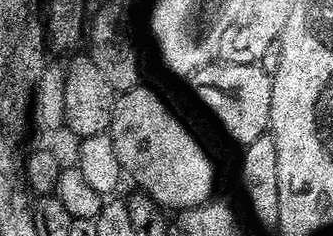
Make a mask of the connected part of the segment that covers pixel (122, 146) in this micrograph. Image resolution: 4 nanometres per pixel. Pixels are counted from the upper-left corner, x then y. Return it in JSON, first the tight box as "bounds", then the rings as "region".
{"bounds":[111,86,217,208],"region":[[[138,86],[125,91],[122,91],[117,97],[117,103],[115,105],[115,115],[111,125],[111,135],[116,143],[117,151],[121,153],[121,162],[126,169],[134,168],[135,171],[141,175],[143,183],[147,184],[151,189],[152,195],[156,197],[162,205],[168,206],[170,204],[173,208],[189,208],[194,206],[200,206],[210,199],[214,195],[213,187],[217,184],[217,164],[213,161],[213,156],[209,153],[209,148],[203,141],[197,137],[197,132],[176,112],[175,109],[169,105],[169,100],[161,92],[156,92],[153,88],[145,88],[146,86]]]}

